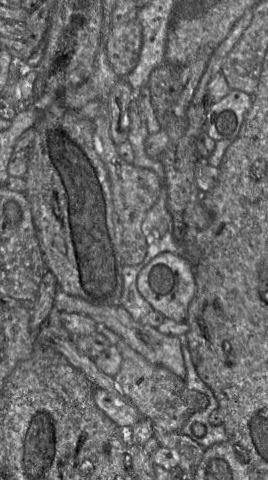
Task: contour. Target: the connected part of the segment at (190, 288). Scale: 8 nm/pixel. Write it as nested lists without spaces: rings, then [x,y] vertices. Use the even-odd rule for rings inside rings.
[[[163,253],[139,273],[137,288],[154,311],[161,313],[166,319],[184,322],[189,305],[196,294],[194,268],[185,257]]]

